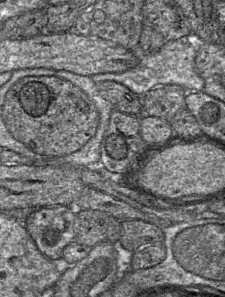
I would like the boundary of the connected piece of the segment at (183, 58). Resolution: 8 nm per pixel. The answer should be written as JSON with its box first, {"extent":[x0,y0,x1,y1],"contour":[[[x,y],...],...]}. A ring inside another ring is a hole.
{"extent":[91,39,204,96],"contour":[[[192,39],[167,41],[156,53],[146,53],[140,46],[137,46],[131,50],[138,58],[137,66],[122,73],[96,74],[91,78],[96,84],[104,81],[120,83],[140,96],[144,96],[150,90],[163,85],[179,85],[186,92],[203,92],[204,80],[197,73],[195,67],[197,47],[198,42]]]}

